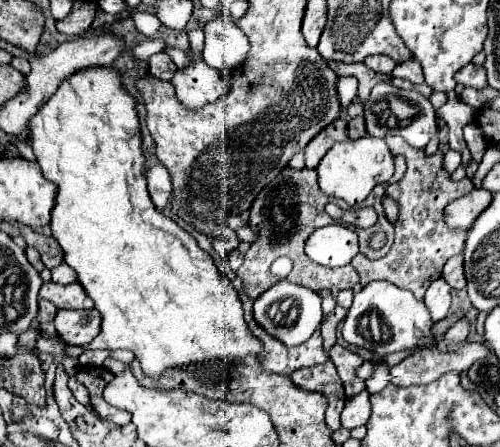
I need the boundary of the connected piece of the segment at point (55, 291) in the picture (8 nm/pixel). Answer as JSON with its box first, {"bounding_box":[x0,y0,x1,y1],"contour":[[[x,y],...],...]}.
{"bounding_box":[40,280,94,308],"contour":[[[52,280],[44,282],[40,288],[40,298],[50,300],[58,308],[92,308],[94,306],[90,296],[86,296],[86,290],[78,282],[66,284],[66,286],[54,284]]]}

